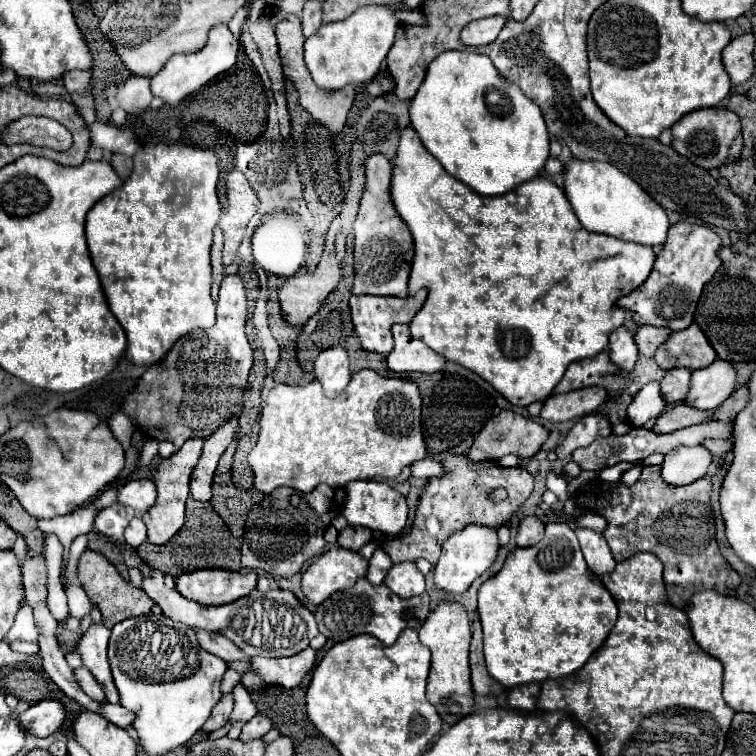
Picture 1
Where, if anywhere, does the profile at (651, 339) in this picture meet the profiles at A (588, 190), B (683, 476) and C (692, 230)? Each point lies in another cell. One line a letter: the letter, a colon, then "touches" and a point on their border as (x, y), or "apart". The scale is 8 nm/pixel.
A: apart
B: apart
C: touches (657, 326)

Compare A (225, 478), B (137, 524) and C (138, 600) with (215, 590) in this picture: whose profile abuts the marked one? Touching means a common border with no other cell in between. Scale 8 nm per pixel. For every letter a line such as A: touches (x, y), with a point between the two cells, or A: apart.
A: apart
B: apart
C: apart

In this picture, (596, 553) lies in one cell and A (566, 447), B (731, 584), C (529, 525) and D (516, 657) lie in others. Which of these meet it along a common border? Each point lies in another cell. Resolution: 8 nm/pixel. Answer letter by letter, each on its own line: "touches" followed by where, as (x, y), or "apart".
A: apart
B: touches (609, 547)
C: apart
D: touches (584, 557)

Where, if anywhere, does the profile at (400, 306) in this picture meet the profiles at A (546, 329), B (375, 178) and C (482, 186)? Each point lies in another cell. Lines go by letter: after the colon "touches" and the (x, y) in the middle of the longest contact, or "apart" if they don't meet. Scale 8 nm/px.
A: touches (423, 302)
B: touches (381, 295)
C: apart

